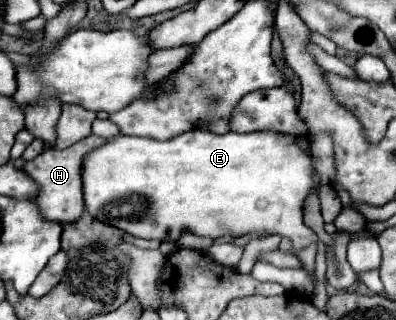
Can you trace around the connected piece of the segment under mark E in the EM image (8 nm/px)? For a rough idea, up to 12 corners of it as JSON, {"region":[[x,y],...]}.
{"region":[[278,132],[84,156],[92,218],[138,238],[272,232],[294,252],[312,158]]}

